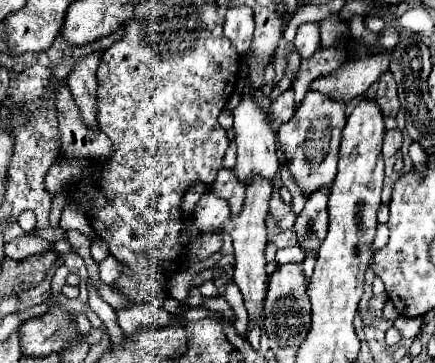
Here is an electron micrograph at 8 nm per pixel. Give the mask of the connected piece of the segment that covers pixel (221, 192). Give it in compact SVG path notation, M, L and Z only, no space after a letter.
M221 169L217 175L217 181L211 185L211 191L229 201L231 217L241 213L241 205L245 201L245 185L237 181L237 175L233 173L233 169Z

